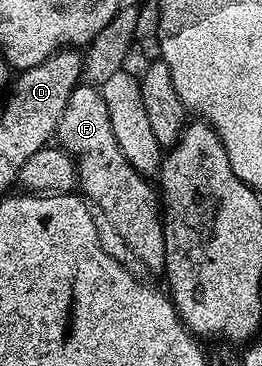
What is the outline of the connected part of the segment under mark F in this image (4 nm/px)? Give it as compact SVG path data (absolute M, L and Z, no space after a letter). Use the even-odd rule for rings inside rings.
M86 83L75 86L59 120L57 141L75 160L79 172L78 188L82 196L97 209L99 205L98 212L103 212L115 224L116 231L123 236L132 255L145 268L162 270L166 245L163 238L160 194L156 186L148 178L133 171L125 155L121 155L121 147L117 147L117 138L113 135L113 127L109 127L109 107L105 107L102 92L96 86L95 89Z

